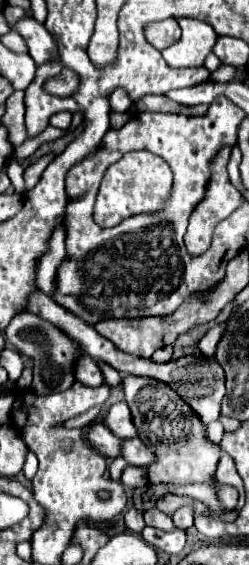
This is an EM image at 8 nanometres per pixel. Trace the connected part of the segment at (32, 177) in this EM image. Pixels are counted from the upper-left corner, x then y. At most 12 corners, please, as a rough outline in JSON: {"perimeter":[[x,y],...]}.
{"perimeter":[[45,155],[25,169],[25,191],[31,191],[41,179],[41,171],[53,159]]}

